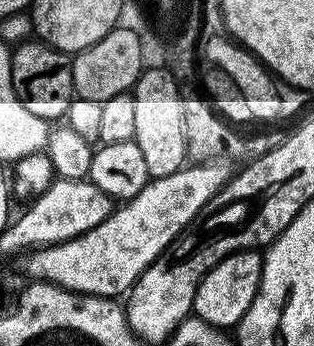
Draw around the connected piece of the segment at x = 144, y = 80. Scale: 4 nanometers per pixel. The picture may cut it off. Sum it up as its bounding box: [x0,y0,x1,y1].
[132,69,186,179]

